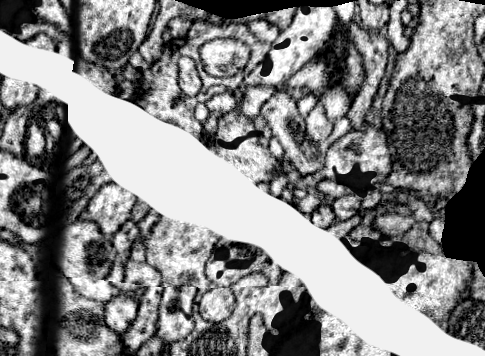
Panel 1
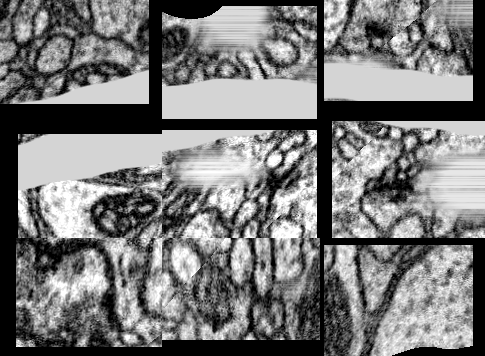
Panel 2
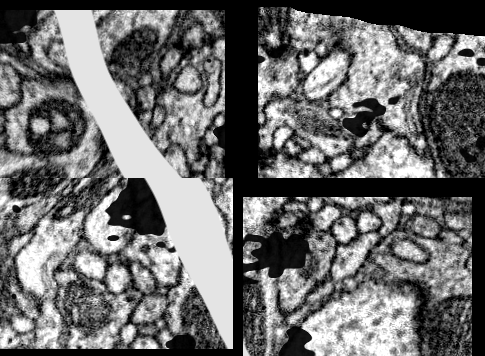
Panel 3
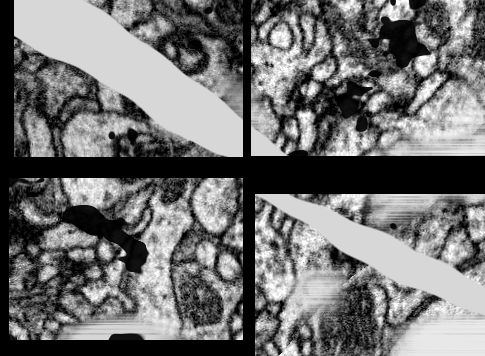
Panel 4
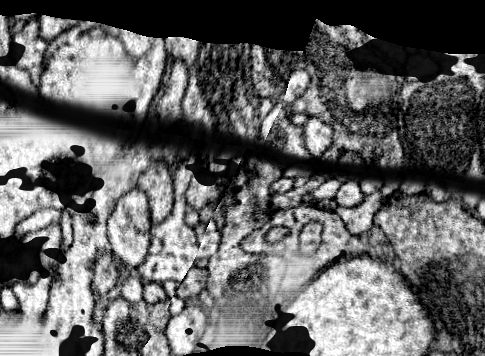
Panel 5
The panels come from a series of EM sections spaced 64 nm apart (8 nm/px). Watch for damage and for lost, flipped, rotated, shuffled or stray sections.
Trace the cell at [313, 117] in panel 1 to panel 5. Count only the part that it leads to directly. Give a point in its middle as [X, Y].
[317, 135]

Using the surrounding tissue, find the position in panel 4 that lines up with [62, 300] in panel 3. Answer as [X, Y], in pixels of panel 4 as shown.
[174, 287]

